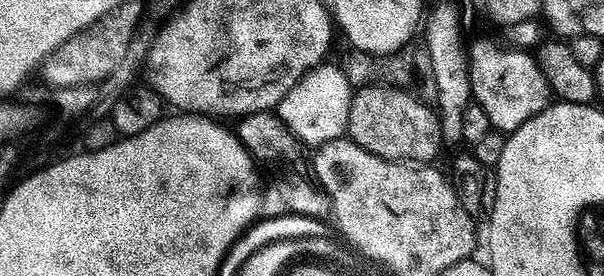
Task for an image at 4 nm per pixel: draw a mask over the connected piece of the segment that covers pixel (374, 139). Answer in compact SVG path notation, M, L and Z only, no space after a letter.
M383 84L354 91L347 136L363 150L384 160L398 162L433 162L437 151L443 147L441 117L436 111L412 92L403 88L387 88Z

